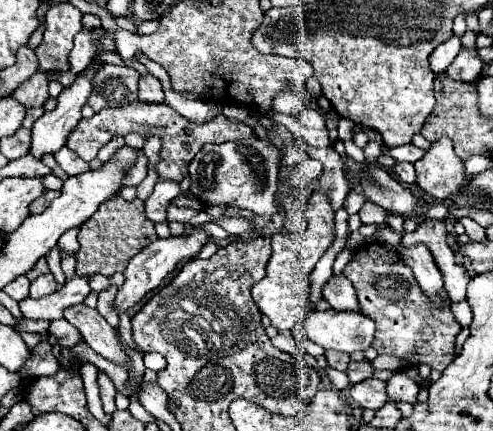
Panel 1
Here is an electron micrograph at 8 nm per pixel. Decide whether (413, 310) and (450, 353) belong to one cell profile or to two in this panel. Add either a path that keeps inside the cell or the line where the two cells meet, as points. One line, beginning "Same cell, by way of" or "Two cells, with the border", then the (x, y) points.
Same cell, by way of (437, 331), (448, 349)

